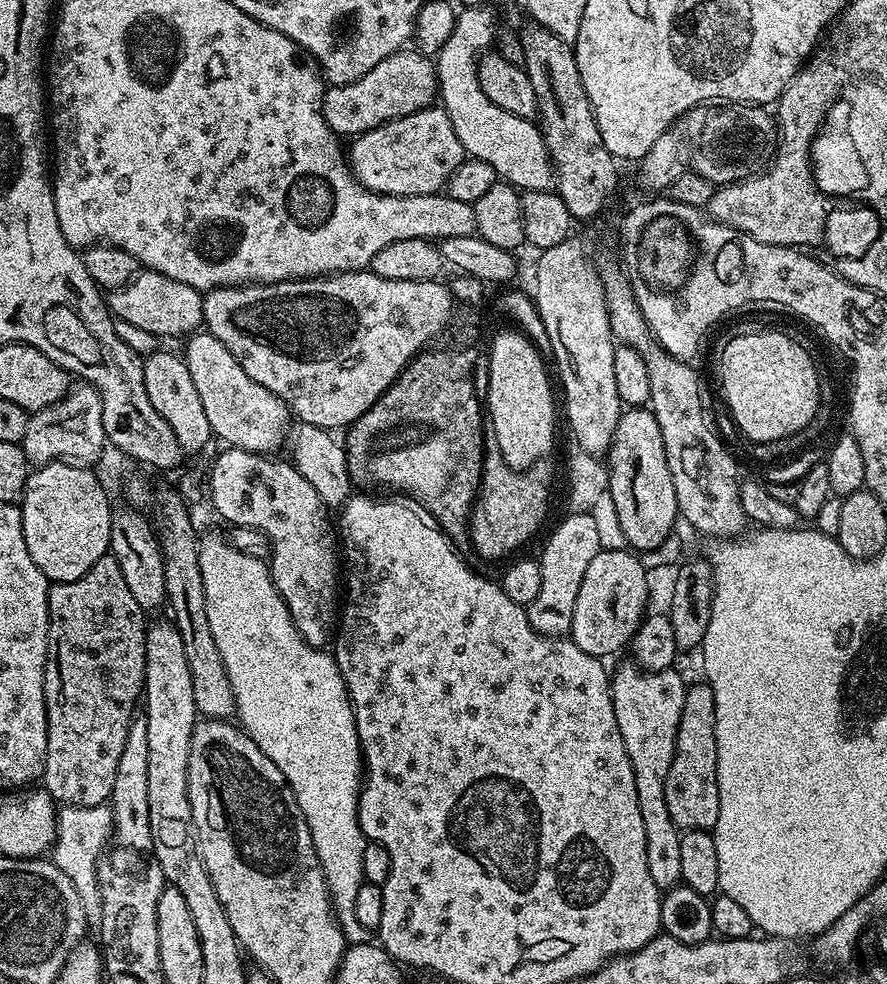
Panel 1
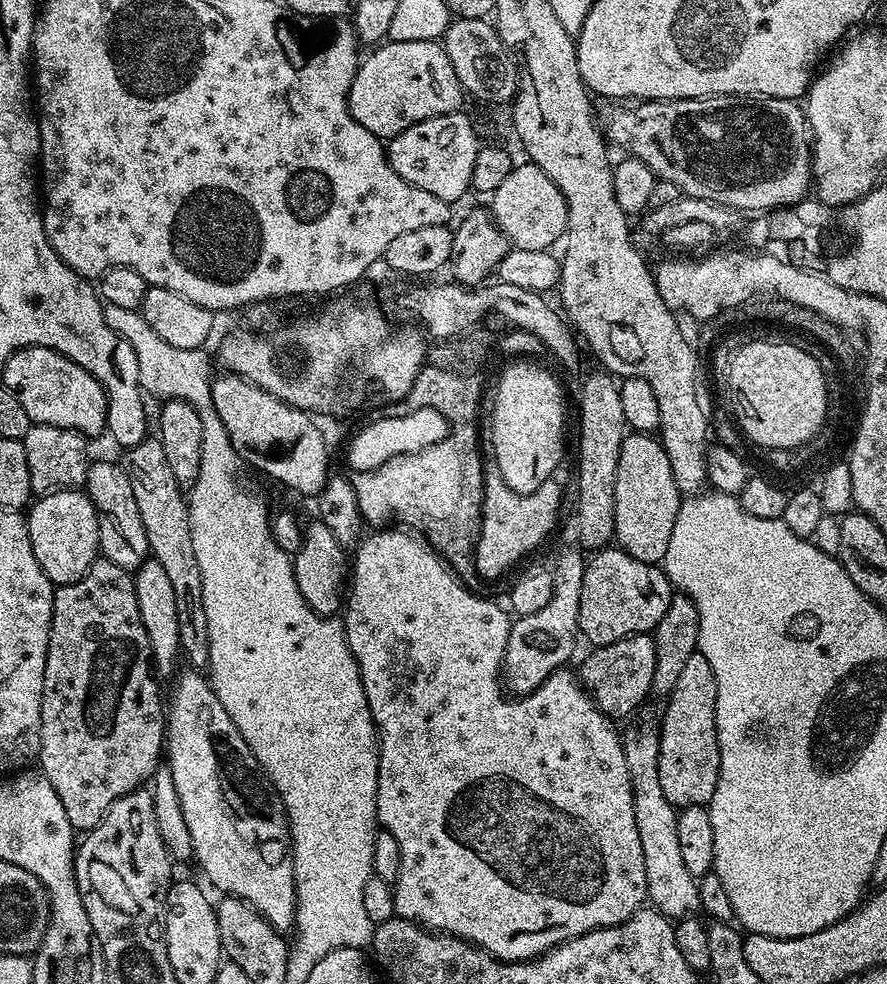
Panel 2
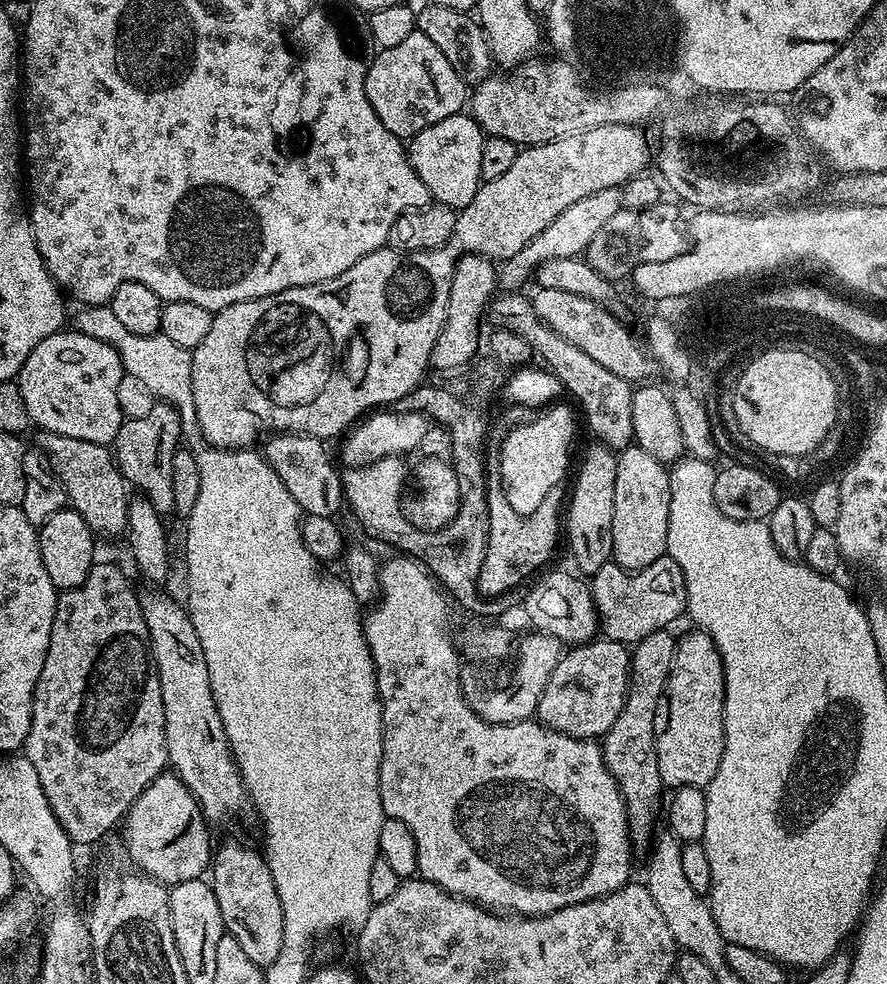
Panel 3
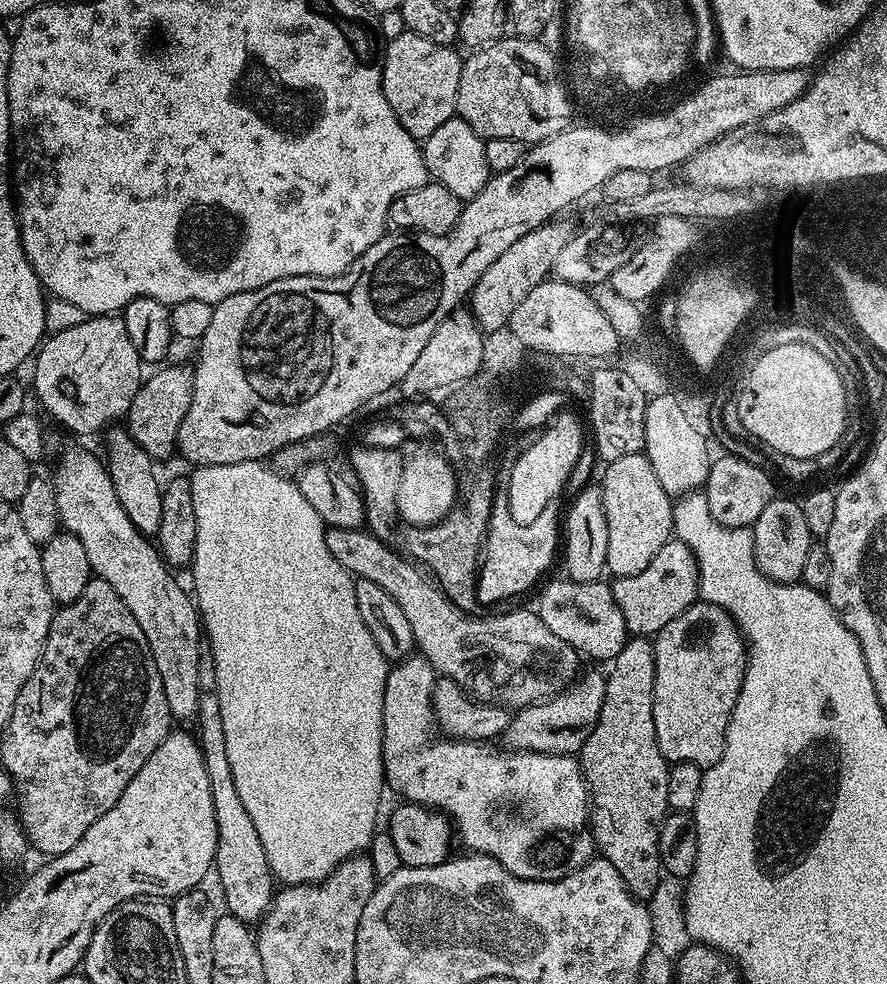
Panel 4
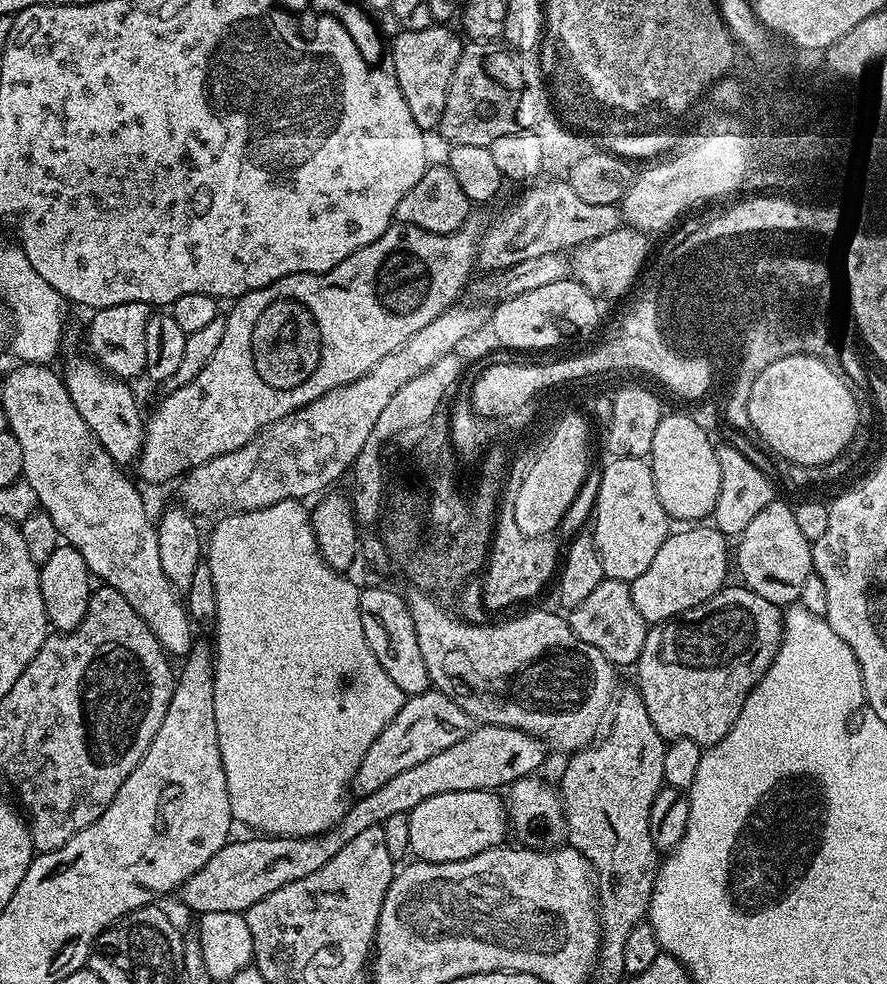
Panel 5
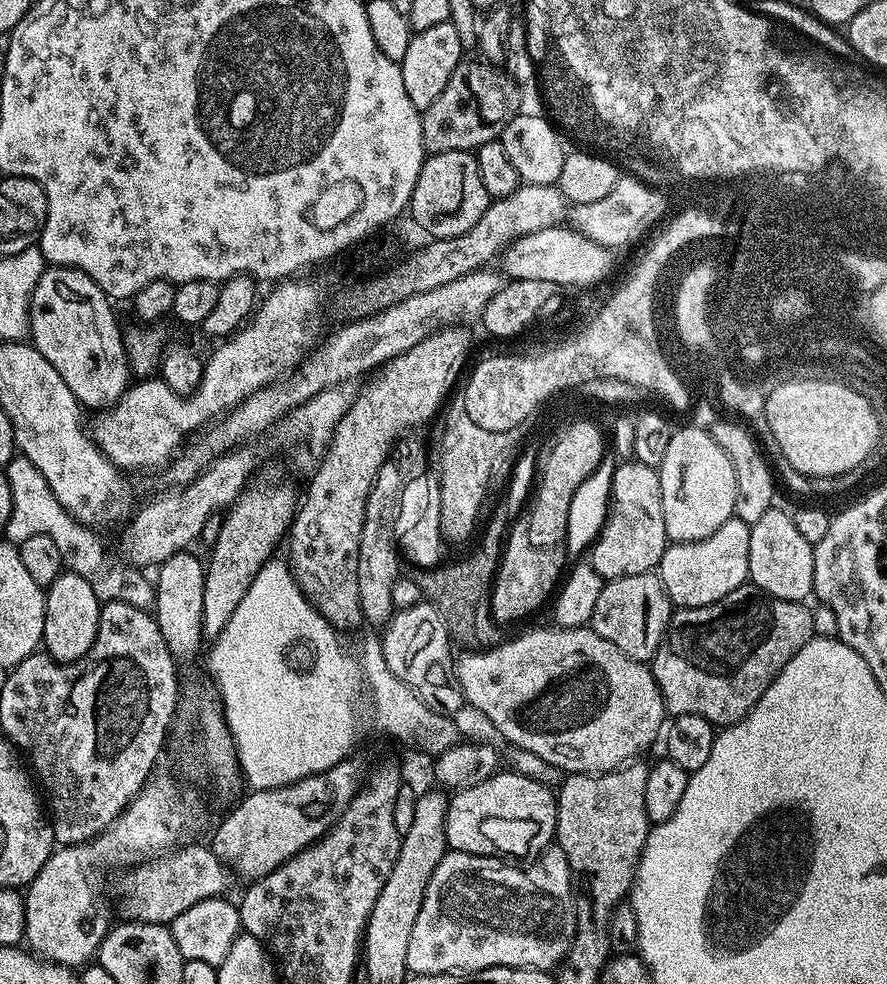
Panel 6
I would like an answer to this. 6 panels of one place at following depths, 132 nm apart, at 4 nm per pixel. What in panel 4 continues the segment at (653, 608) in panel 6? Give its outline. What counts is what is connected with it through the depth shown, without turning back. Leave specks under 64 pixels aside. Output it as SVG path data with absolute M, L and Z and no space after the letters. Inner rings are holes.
M561 578L552 580L544 589L541 587L540 621L550 626L550 634L558 634L562 642L566 642L581 657L592 660L611 662L622 650L622 646L630 639L626 626L626 618L622 618L622 610L618 610L618 602L614 602L614 594L607 583L600 580L578 582Z

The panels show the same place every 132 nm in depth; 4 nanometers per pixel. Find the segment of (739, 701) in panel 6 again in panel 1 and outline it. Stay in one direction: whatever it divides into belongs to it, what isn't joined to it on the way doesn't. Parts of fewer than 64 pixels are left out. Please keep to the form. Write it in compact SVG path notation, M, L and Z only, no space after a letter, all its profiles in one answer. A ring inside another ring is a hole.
M707 682L689 683L687 689L682 722L678 722L674 762L670 762L670 770L666 774L666 810L670 810L670 818L674 818L677 828L686 832L707 832L715 829L720 805L714 694Z

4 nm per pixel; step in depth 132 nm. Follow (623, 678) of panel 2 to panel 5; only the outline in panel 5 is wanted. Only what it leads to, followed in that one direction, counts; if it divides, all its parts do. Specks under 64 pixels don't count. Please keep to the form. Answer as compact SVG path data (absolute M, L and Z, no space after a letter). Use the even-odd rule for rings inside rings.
M480 724L462 738L462 742L454 742L447 750L434 754L434 758L426 758L426 762L418 762L418 766L410 766L410 770L402 770L402 774L390 778L386 786L378 786L374 794L359 797L349 807L344 819L322 836L266 836L257 835L257 840L236 840L224 844L202 870L198 870L185 883L182 889L184 904L195 914L206 912L238 912L245 913L254 902L262 902L266 894L274 894L274 890L282 890L290 882L298 882L298 878L306 878L314 874L314 870L322 870L346 842L358 838L362 830L379 828L386 818L393 814L409 813L418 802L426 802L426 798L434 798L434 794L450 794L458 790L504 790L522 778L539 773L544 764L544 741L536 736L526 734L522 730L514 730L510 726L497 724Z

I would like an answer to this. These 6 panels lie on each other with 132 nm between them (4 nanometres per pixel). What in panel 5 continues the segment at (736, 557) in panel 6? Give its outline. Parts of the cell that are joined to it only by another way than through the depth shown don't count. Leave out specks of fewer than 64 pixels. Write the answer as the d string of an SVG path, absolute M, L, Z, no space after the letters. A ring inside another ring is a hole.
M688 526L685 532L673 531L662 542L650 567L630 582L634 604L649 625L660 624L681 616L686 610L706 602L725 587L730 572L730 540L715 526Z

